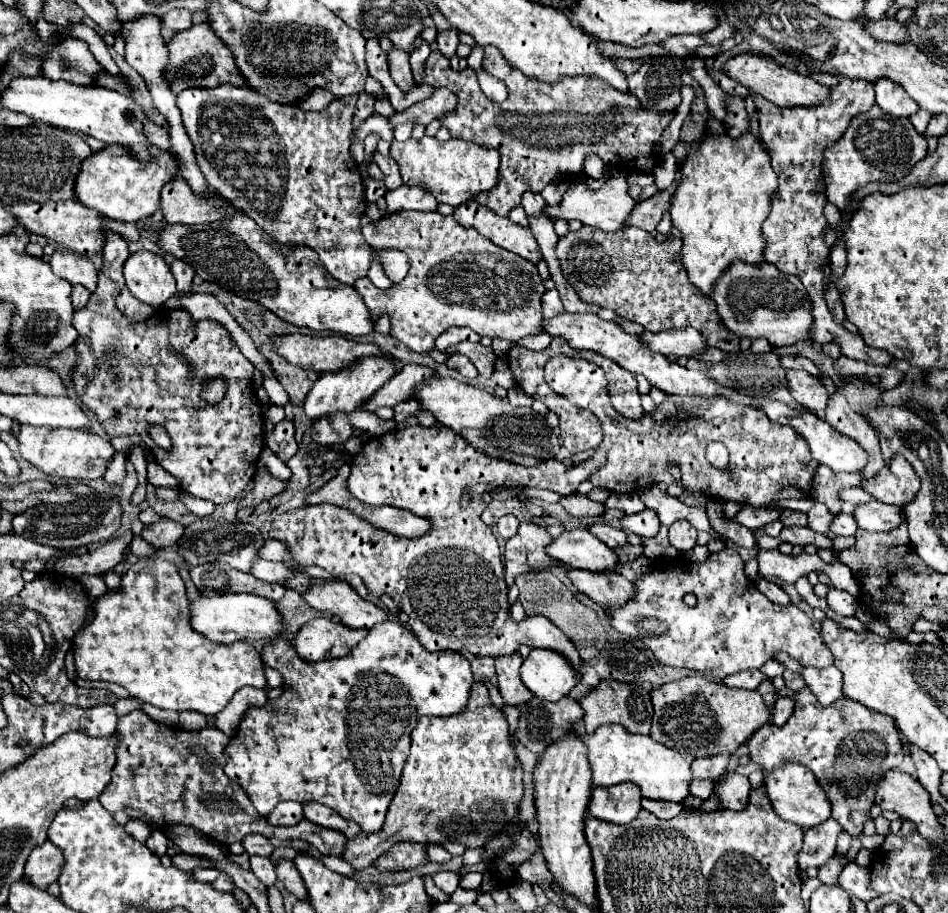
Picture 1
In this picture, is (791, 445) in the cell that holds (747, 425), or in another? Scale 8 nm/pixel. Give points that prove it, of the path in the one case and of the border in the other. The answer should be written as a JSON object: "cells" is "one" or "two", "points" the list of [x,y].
{"cells":"one","points":[[770,435],[787,439]]}

